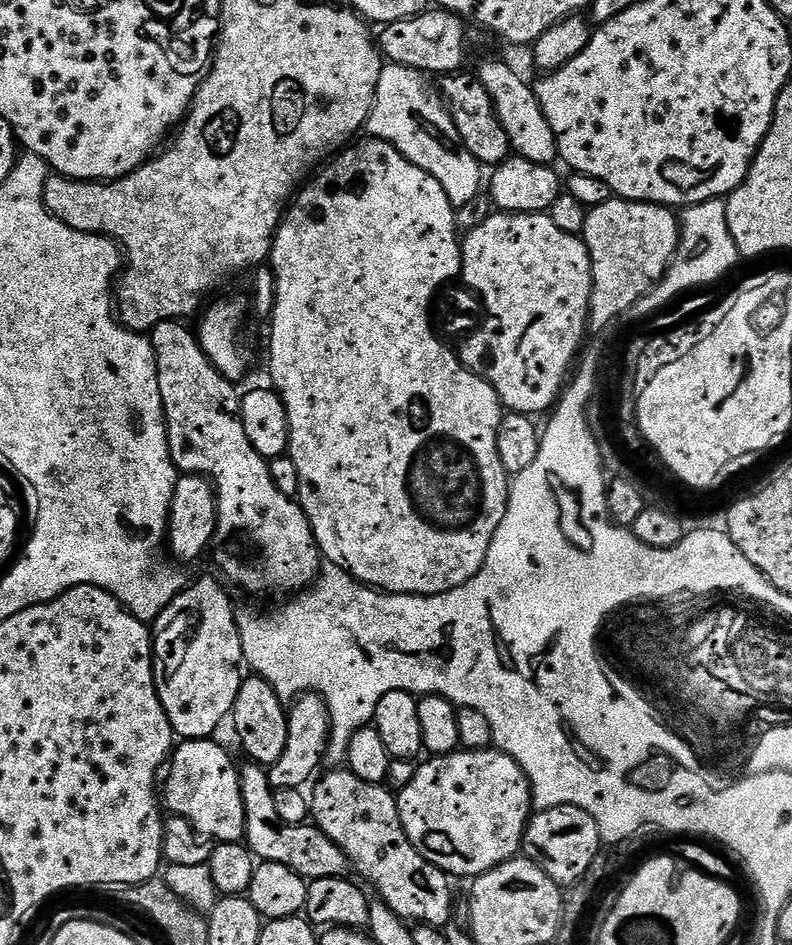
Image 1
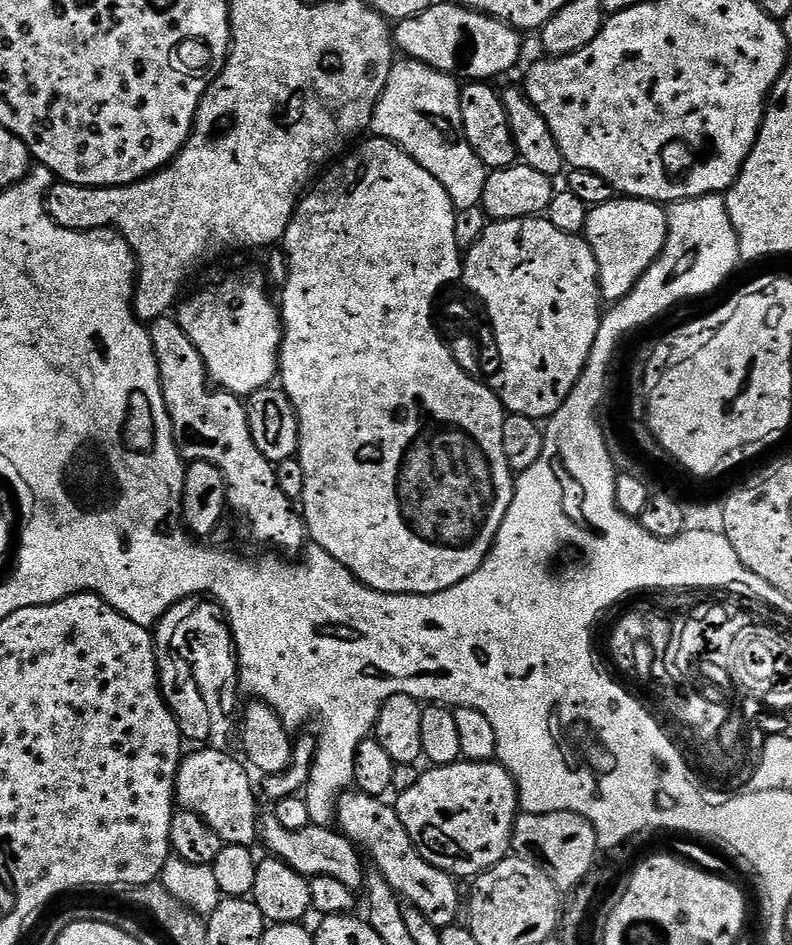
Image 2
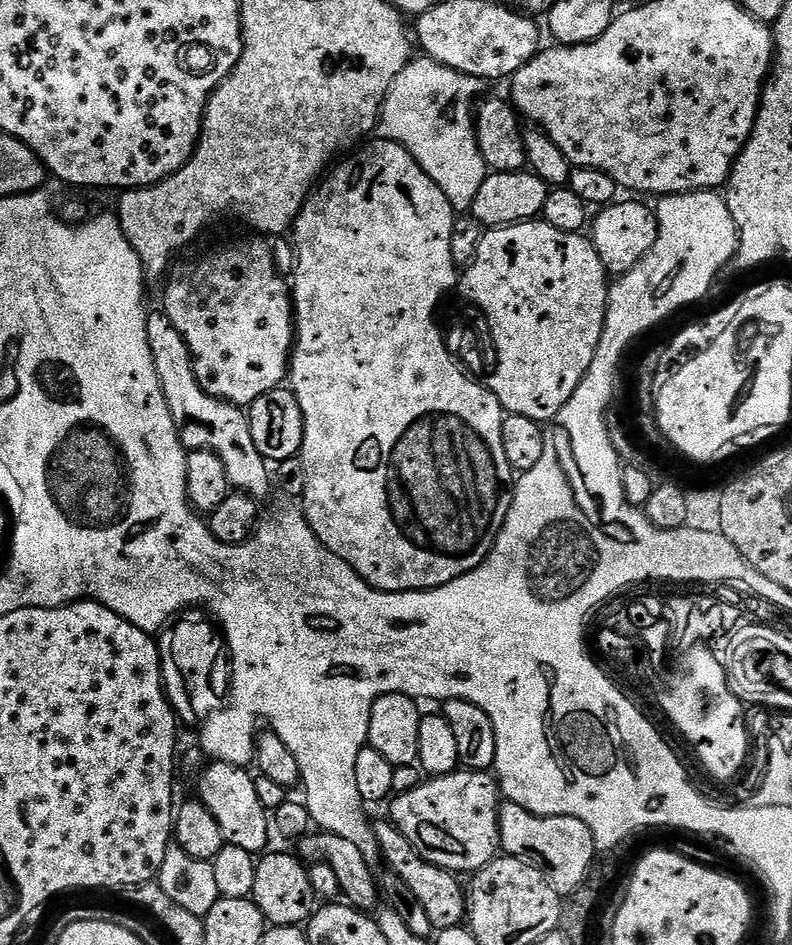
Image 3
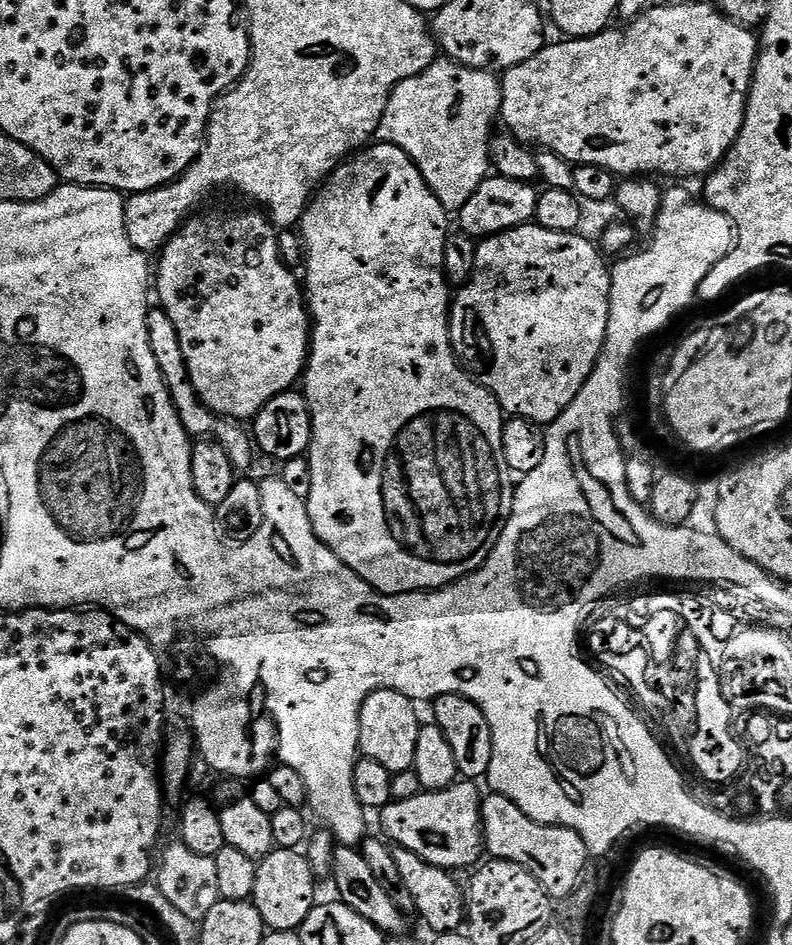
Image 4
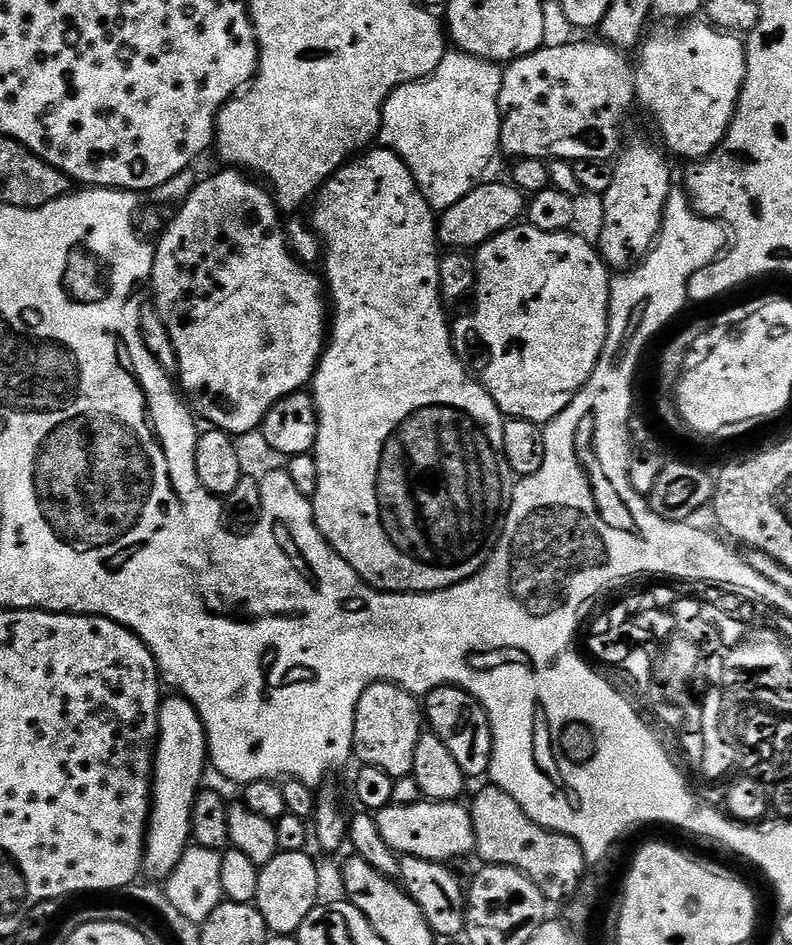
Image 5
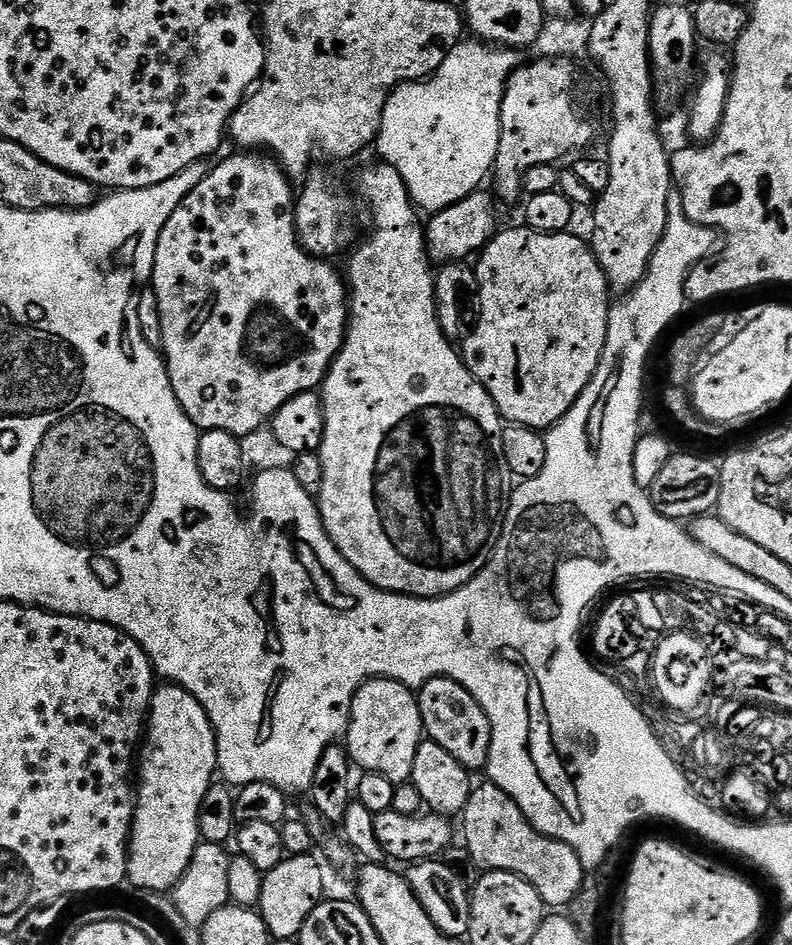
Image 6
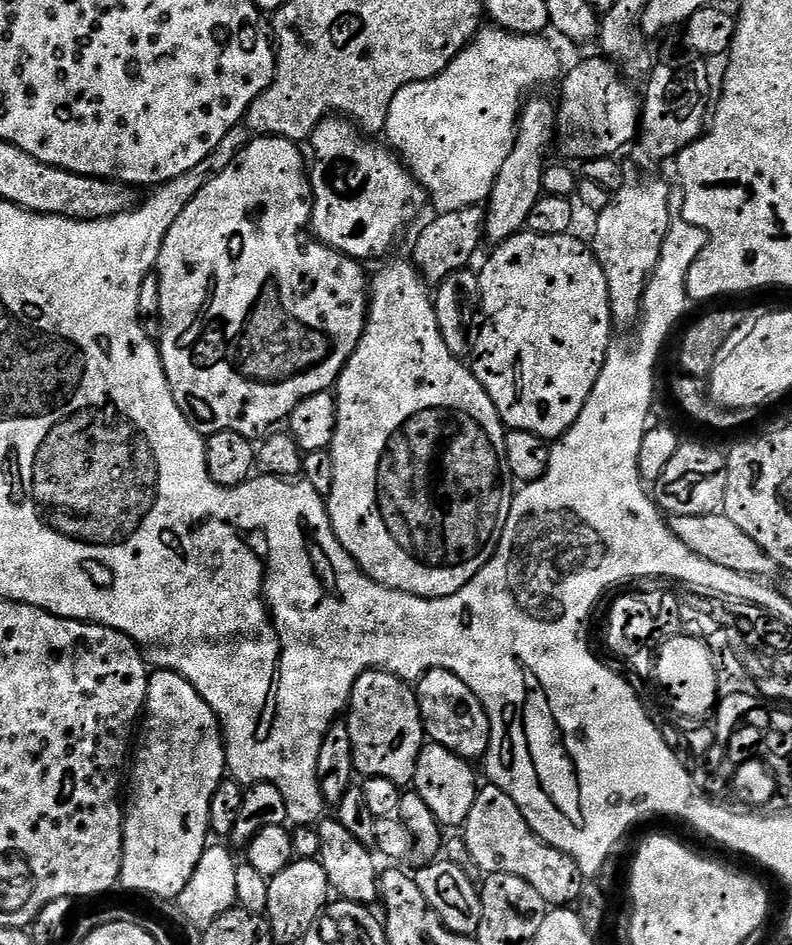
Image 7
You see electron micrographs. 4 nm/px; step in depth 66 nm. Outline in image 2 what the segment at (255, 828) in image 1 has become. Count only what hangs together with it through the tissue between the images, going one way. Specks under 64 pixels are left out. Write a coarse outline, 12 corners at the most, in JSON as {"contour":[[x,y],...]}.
{"contour":[[260,817],[259,839],[295,872],[363,889],[357,845],[311,823],[291,832]]}

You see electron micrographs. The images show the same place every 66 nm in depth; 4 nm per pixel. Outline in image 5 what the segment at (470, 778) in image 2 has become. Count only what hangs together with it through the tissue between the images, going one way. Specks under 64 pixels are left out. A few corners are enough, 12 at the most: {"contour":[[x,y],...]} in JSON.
{"contour":[[454,800],[375,813],[400,856],[453,862],[476,846],[472,814]]}

